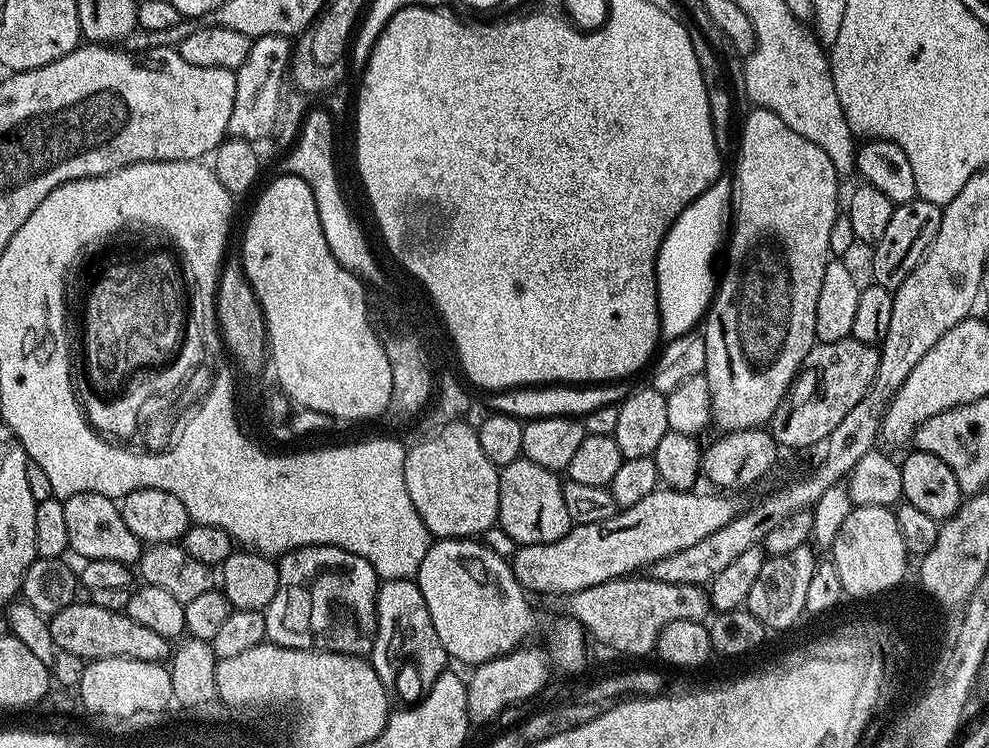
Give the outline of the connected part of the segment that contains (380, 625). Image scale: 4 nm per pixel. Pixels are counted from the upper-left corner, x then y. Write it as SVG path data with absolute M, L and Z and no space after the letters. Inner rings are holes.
M415 579L386 580L376 590L376 635L372 641L370 663L376 673L384 678L388 671L391 673L397 667L396 656L411 658L426 686L432 684L450 664L448 652L442 642L438 642L434 622L430 622L426 598L422 598L422 590L416 585Z

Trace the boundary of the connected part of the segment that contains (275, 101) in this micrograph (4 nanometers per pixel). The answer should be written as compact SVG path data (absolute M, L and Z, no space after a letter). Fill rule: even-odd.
M257 36L246 54L246 62L235 69L234 110L230 110L228 136L234 140L261 142L280 120L280 103L284 100L284 83L290 80L294 44L286 36Z

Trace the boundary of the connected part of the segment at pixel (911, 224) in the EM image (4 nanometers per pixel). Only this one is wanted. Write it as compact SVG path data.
M919 198L897 204L893 207L890 223L887 224L882 238L877 240L872 252L872 277L875 283L894 290L918 266L926 250L934 242L940 225L941 205L931 204Z

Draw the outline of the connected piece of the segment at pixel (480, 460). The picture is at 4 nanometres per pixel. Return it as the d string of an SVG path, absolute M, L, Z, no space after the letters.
M459 422L444 427L436 437L412 444L404 458L410 502L429 533L436 538L480 538L498 524L498 482L495 464L482 454L476 429Z

